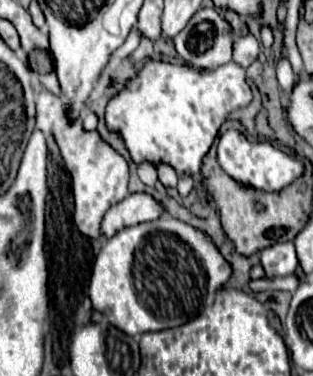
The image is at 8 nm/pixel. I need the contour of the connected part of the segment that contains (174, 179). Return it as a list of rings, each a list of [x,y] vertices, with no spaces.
[[[160,165],[160,169],[158,169],[158,179],[160,179],[160,183],[162,183],[166,189],[176,187],[176,183],[178,183],[178,175],[174,173],[174,169],[168,169],[168,165]]]

